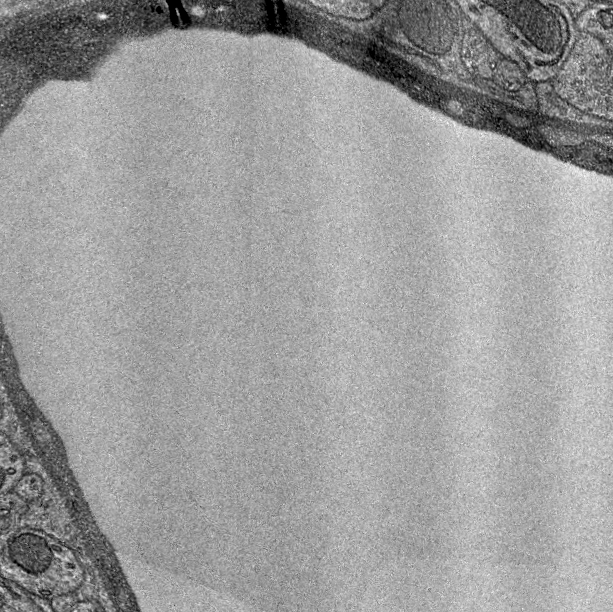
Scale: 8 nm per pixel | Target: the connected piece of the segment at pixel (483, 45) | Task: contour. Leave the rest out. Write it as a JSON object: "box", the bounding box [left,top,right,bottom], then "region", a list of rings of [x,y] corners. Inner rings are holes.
{"box":[461,28,502,78],"region":[[[477,28],[464,32],[461,44],[461,60],[473,75],[492,78],[497,62],[502,58]]]}

